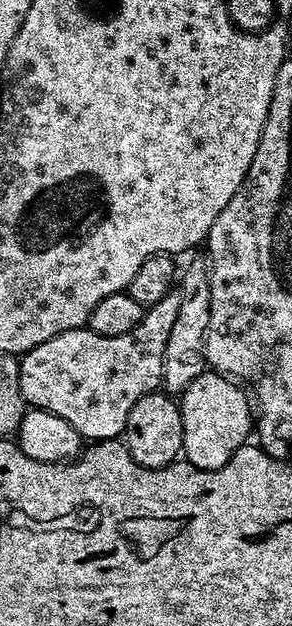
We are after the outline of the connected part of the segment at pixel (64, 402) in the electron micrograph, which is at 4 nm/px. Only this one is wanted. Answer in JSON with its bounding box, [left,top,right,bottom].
[19,292,181,439]

